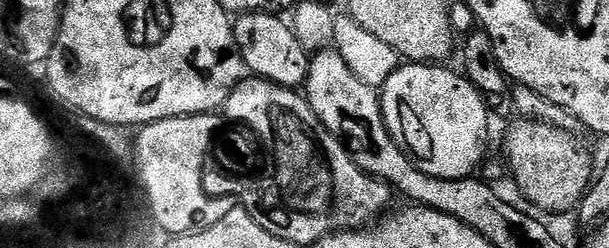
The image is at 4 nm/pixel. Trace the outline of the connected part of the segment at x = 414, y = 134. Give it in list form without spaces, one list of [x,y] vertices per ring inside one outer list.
[[[405,62],[386,81],[379,92],[384,120],[398,144],[432,179],[467,179],[484,159],[484,142],[488,139],[488,107],[481,88],[475,87],[463,74],[455,75],[444,65]]]

